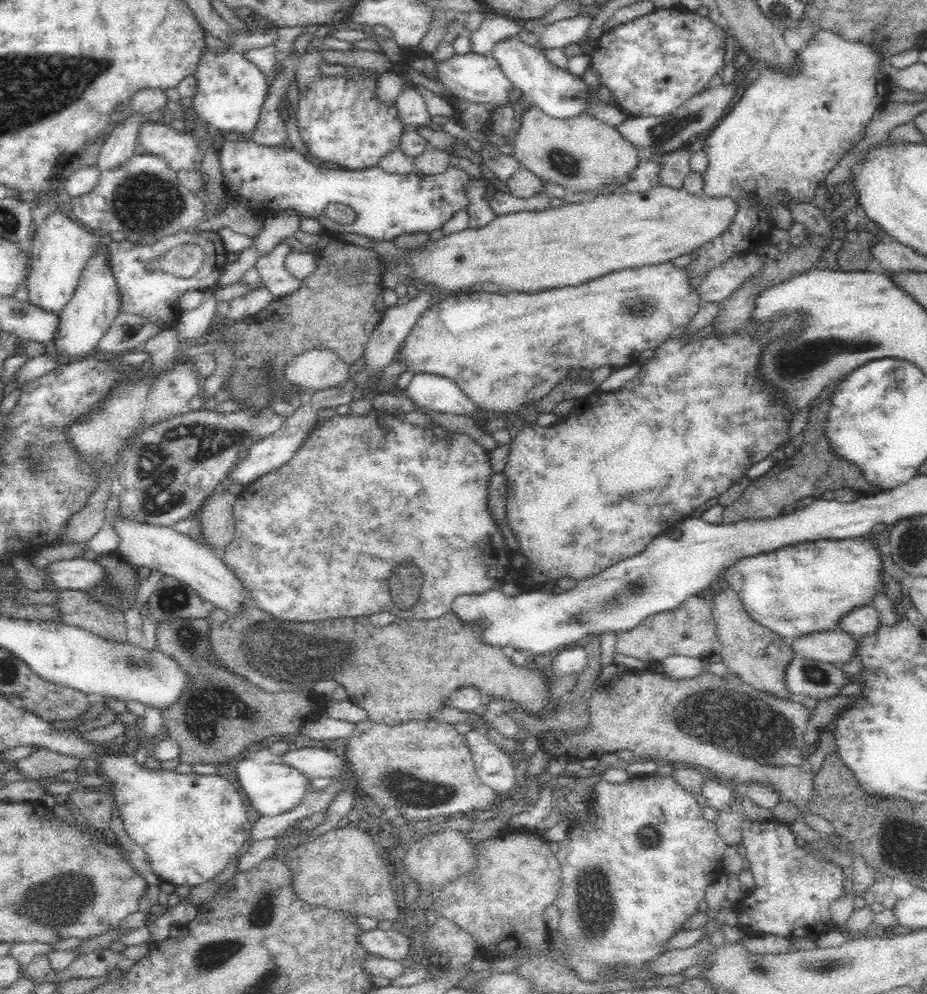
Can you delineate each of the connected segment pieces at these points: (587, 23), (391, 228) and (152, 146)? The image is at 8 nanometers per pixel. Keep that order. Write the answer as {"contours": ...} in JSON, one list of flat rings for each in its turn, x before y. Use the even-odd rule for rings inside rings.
{"contours":[[[578,14,553,22,541,31,539,41,546,48,560,49,564,49,569,44,580,42,592,26,593,18,591,15]],[[249,139,238,142,223,142,220,144,220,170,224,178,224,186,229,200,237,198,240,204,246,206,251,213,268,215,284,210,294,210,300,217,312,218,322,224,324,230,329,233,356,233,366,235,374,241,392,241,400,234,412,232,428,232,438,234,444,224,460,210,466,210,469,203,465,195,465,188,472,175,468,175,463,169,448,167,440,174,388,174,379,166,362,170,328,169,323,166,306,161,305,157,296,150,283,148,283,146,260,146],[340,202,350,206,356,213,356,221,353,224,339,225,324,218,324,208,328,204]],[[146,121,140,126,139,137,145,153,161,157,172,170,192,169,201,173,198,170,202,166,203,151,190,133,174,130,168,122]]]}

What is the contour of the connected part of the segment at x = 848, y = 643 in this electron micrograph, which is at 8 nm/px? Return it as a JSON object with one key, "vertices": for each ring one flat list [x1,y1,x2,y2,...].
{"vertices":[[824,630,789,641,795,655,820,662,850,662,857,656,856,638,844,631]]}

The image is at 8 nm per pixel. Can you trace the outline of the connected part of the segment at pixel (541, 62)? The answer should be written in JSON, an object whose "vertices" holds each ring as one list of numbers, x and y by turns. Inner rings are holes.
{"vertices":[[518,36,497,42,491,53,501,66,506,79,514,85,514,89,520,90,530,103,551,118,564,120,564,118,578,118,582,114,588,116,588,104,592,98,597,98,598,90,590,89,580,76,574,76,569,70,560,69,552,64,543,53,523,43]]}

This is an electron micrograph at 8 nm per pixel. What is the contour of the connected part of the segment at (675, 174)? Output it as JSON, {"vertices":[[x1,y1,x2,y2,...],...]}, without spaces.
{"vertices":[[687,146,659,155,658,165,660,167,657,184,669,186,670,188,683,188,685,176,691,171,689,160,690,151]]}

